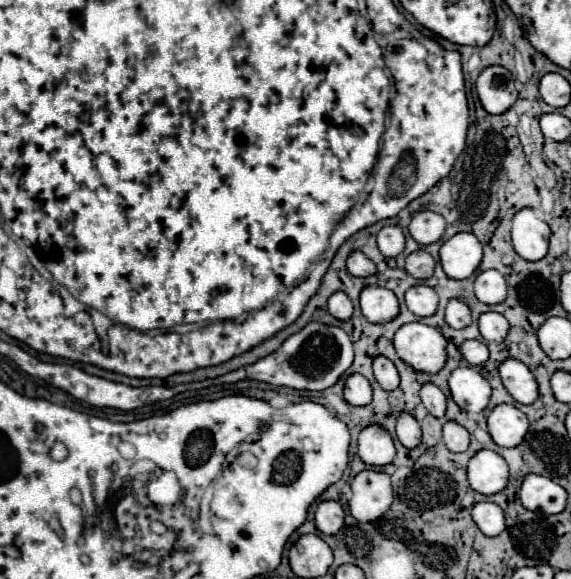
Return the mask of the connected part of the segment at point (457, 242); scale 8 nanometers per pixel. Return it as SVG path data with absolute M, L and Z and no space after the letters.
M457 233L441 245L439 261L451 279L469 277L481 263L483 249L473 233Z

